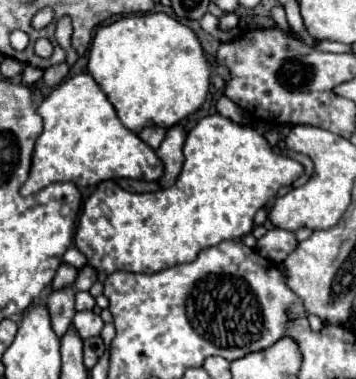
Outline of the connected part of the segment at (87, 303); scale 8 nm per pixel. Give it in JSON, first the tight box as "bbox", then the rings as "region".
{"bbox":[75,291,95,311],"region":[[[81,291],[75,293],[75,311],[87,311],[93,307],[95,307],[95,299],[89,293],[81,293]]]}

